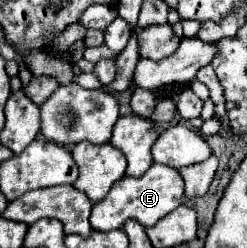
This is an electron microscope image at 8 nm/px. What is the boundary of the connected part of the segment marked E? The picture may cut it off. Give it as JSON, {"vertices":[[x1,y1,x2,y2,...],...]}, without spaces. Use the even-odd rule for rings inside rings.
{"vertices":[[152,164,148,168,148,172,144,172,140,178,124,176,122,180,118,180,110,188,108,196,102,202,94,204,92,214,90,214,90,224,94,230,110,232,110,230,122,228,126,220,134,218,144,228,150,228,158,220,162,220,166,214,176,210,182,204,182,196,184,196,184,182,182,182,180,172,174,168,168,168,164,164]]}

